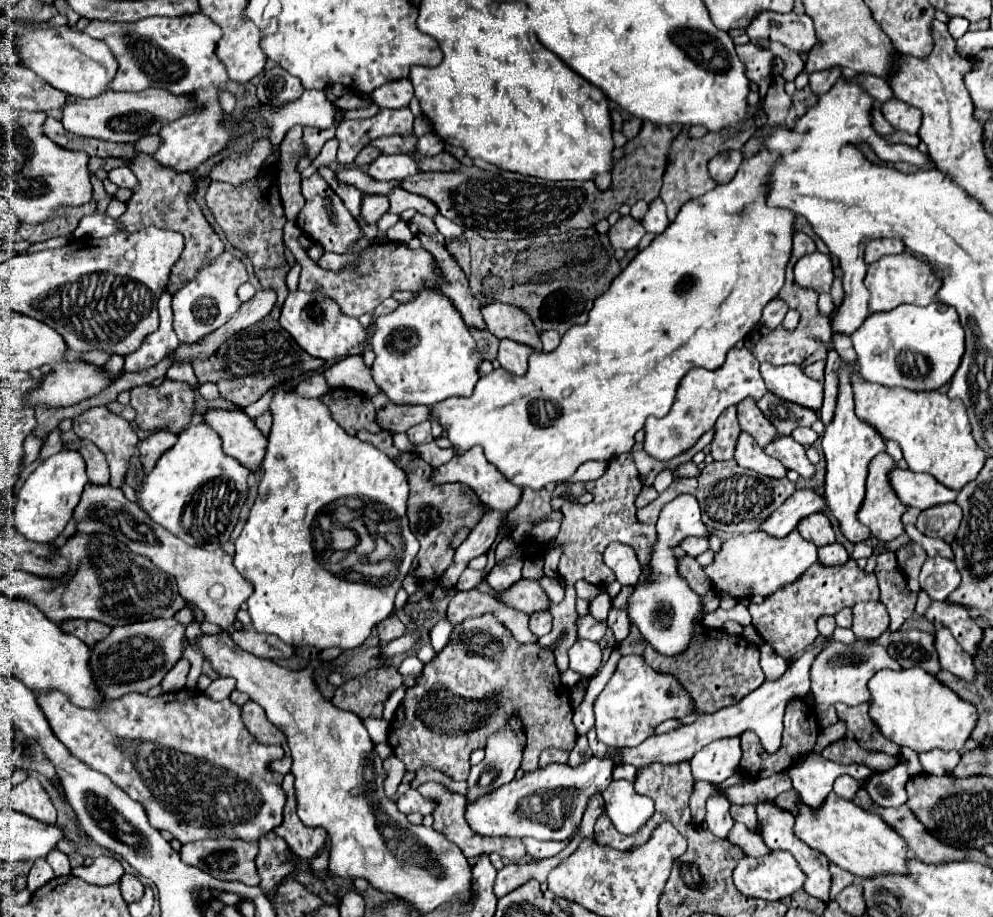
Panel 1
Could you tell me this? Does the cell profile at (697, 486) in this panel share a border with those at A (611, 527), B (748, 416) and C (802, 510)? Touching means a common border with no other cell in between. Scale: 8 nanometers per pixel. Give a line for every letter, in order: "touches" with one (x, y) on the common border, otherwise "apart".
A: touches (641, 521)
B: apart
C: touches (777, 507)

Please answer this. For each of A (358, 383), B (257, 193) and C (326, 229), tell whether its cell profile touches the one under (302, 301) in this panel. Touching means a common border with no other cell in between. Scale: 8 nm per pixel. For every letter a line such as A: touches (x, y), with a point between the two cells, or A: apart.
A: touches (348, 355)
B: touches (285, 299)
C: apart

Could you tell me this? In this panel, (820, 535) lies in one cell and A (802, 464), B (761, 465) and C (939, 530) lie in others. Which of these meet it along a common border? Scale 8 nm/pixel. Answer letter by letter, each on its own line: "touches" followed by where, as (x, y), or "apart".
A: apart
B: apart
C: apart

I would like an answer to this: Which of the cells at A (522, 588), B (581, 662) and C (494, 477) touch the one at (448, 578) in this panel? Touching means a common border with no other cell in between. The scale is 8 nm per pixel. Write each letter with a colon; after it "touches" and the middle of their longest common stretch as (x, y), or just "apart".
A: apart
B: apart
C: touches (499, 511)

